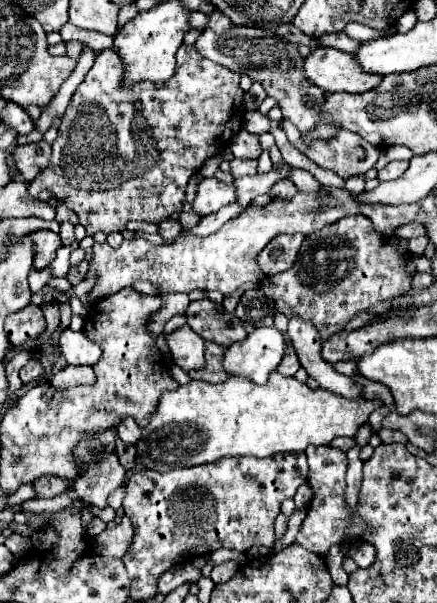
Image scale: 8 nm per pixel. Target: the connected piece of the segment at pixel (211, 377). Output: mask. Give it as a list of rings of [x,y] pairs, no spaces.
[[[204,342],[206,346],[206,366],[202,370],[190,370],[188,376],[192,380],[204,380],[204,382],[224,382],[230,378],[230,374],[226,374],[222,370],[222,354],[224,354],[224,346],[218,346],[214,342]]]

